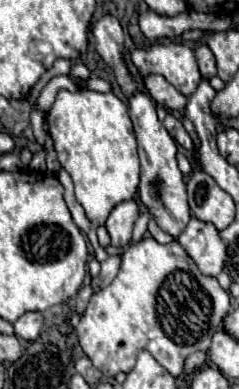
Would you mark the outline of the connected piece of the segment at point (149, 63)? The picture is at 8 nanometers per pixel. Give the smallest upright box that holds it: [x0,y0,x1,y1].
[131,44,201,98]

